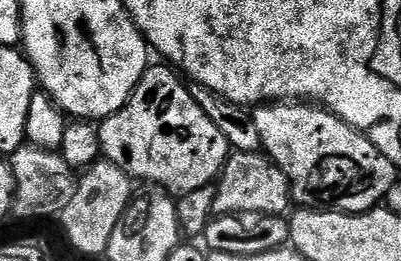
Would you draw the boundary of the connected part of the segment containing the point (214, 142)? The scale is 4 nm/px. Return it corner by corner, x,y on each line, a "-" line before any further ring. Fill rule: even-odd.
150,65
127,104
100,123
101,152
104,161
123,168
123,172
138,183
153,182
149,184
170,195
180,196
195,192
195,188
213,186
220,179
229,160
231,147
227,136
223,136
223,132
211,124
211,119
203,112
203,108
195,104
189,86
168,65
160,65

